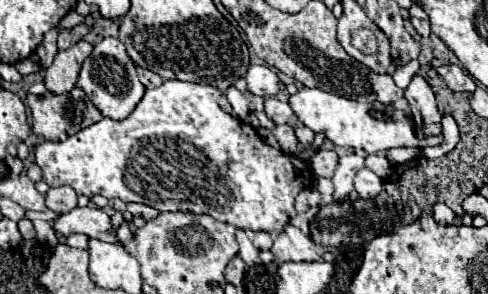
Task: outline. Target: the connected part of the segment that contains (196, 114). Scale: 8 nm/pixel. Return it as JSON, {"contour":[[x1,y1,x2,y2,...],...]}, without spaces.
{"contour":[[179,79,163,81,161,87,145,91,143,99,127,119,101,119,63,143,39,143,35,147,35,163,41,167,43,181,49,187,69,185,77,195,89,199,95,195,107,199,119,197,125,203,145,203,157,211,205,213,239,229,271,231,277,227,281,231,291,217,295,197,301,189,313,183,313,173,309,175,305,161,263,143,251,125,225,113,219,107,219,99,221,91,211,85,185,83]]}

